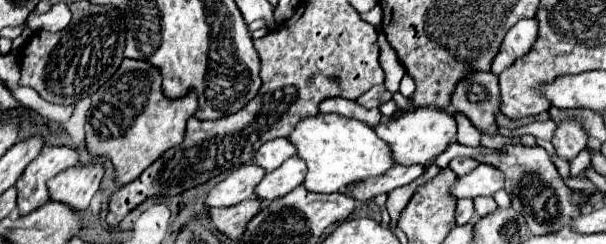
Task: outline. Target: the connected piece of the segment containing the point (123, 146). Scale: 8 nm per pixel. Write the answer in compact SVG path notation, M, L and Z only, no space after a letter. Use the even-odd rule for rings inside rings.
M125 59L117 73L93 95L89 119L85 125L87 153L95 159L109 159L119 187L137 179L145 167L159 159L167 149L179 145L185 137L185 123L197 111L193 93L169 101L161 93L161 73L145 61Z

